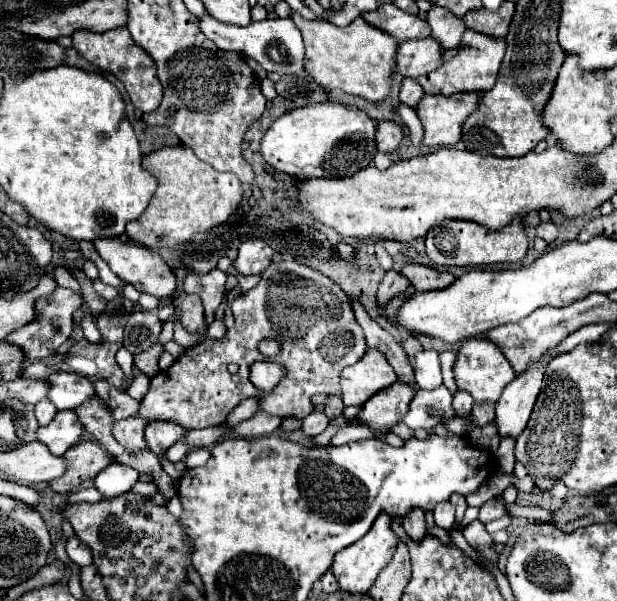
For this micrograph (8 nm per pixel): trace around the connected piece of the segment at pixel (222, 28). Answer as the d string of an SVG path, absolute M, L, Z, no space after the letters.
M200 16L198 18L200 32L214 40L214 44L224 52L236 52L248 58L254 58L264 70L278 72L278 74L304 74L304 44L300 30L294 26L290 18L276 18L276 20L260 20L252 22L250 26L232 26L226 22L218 22L216 18Z

